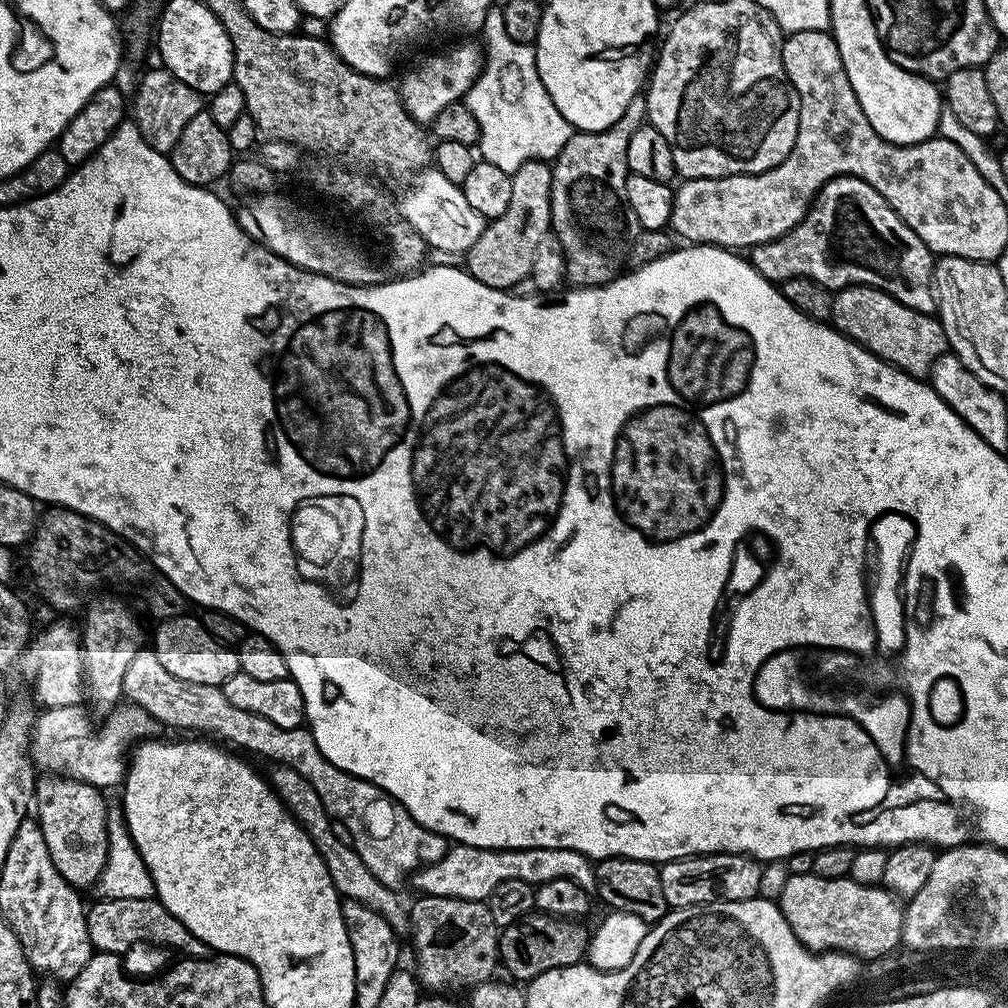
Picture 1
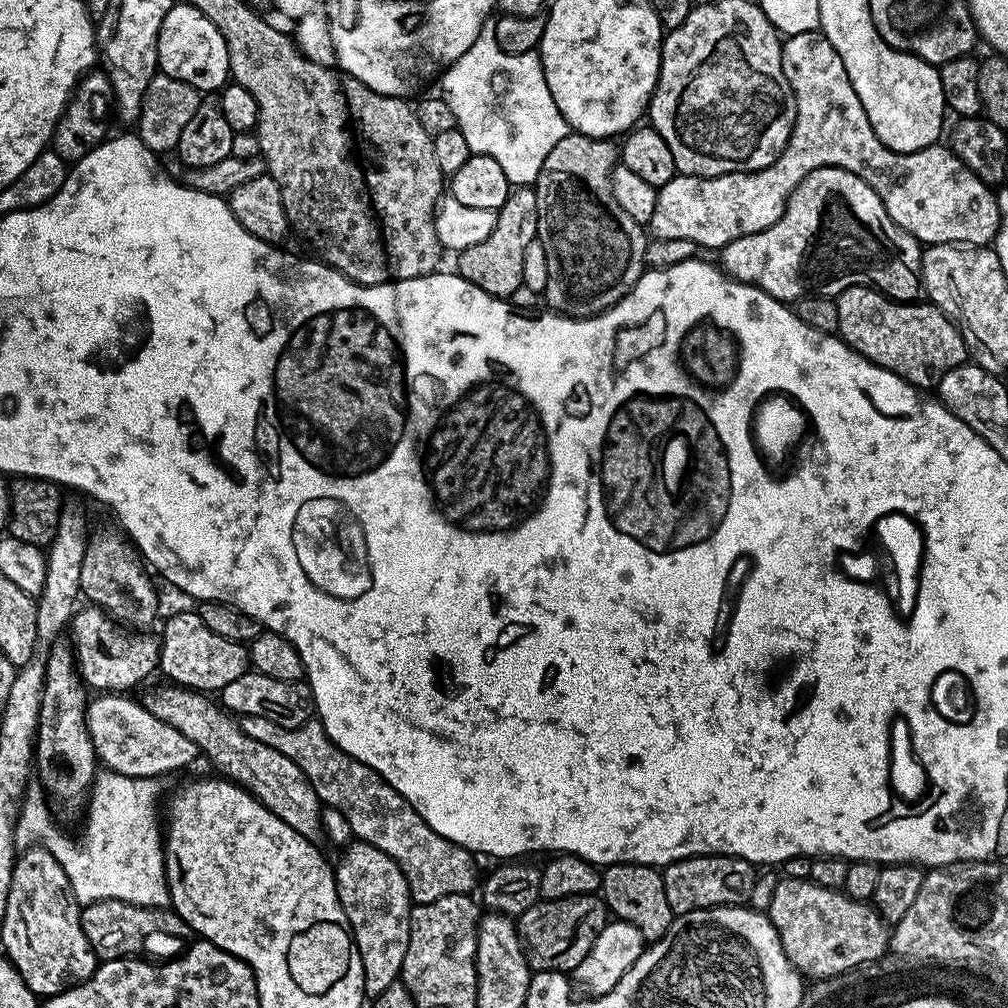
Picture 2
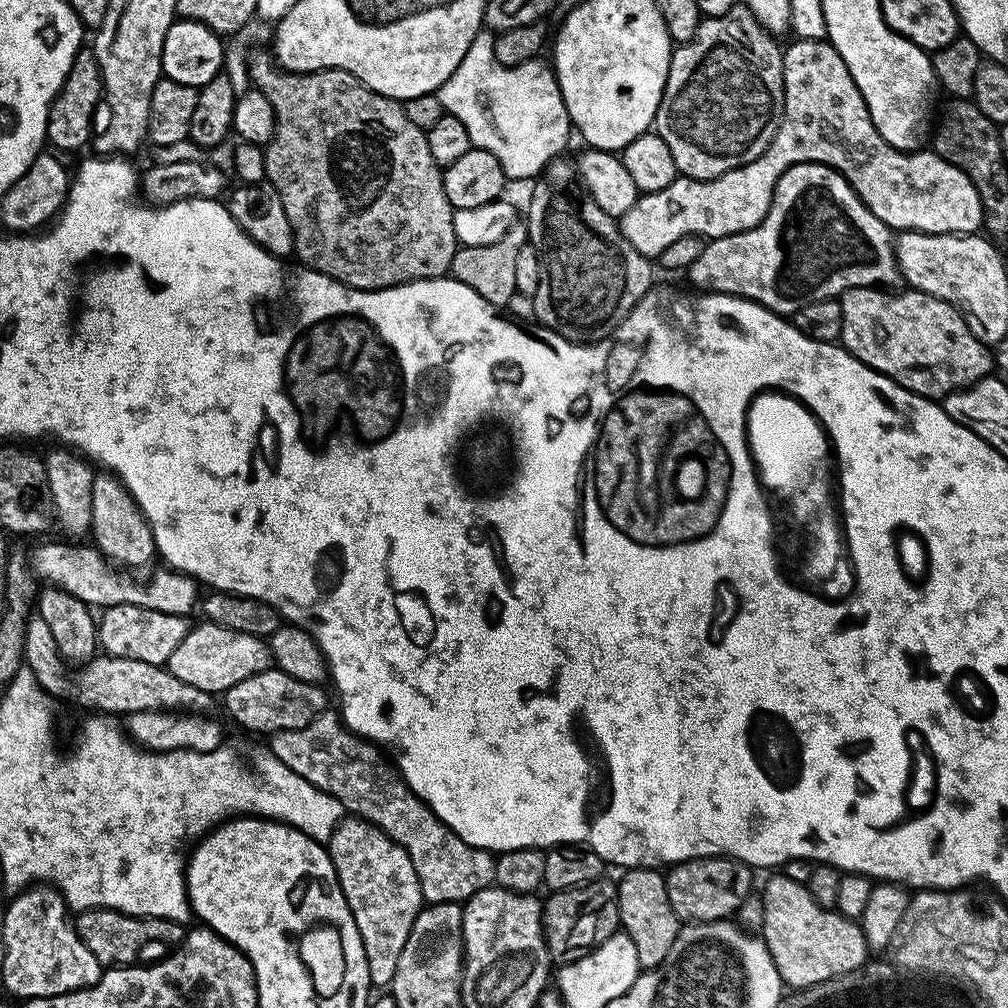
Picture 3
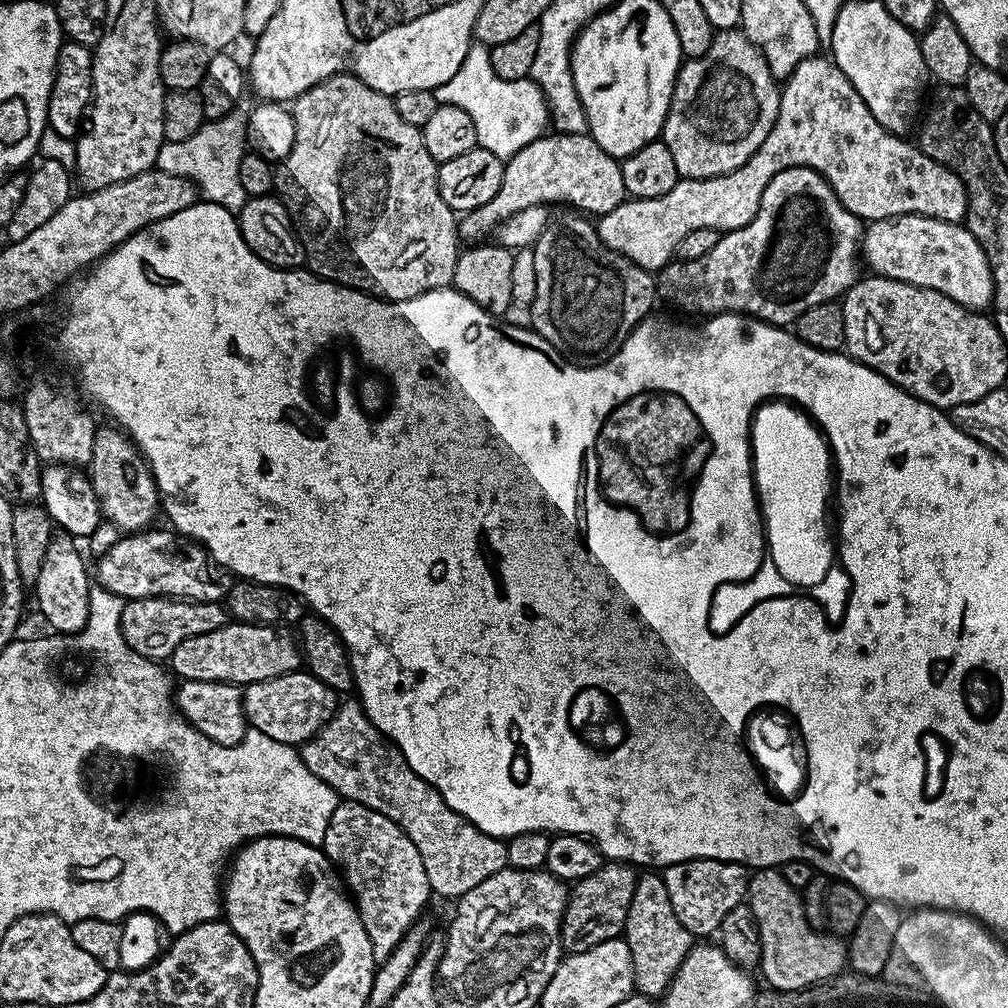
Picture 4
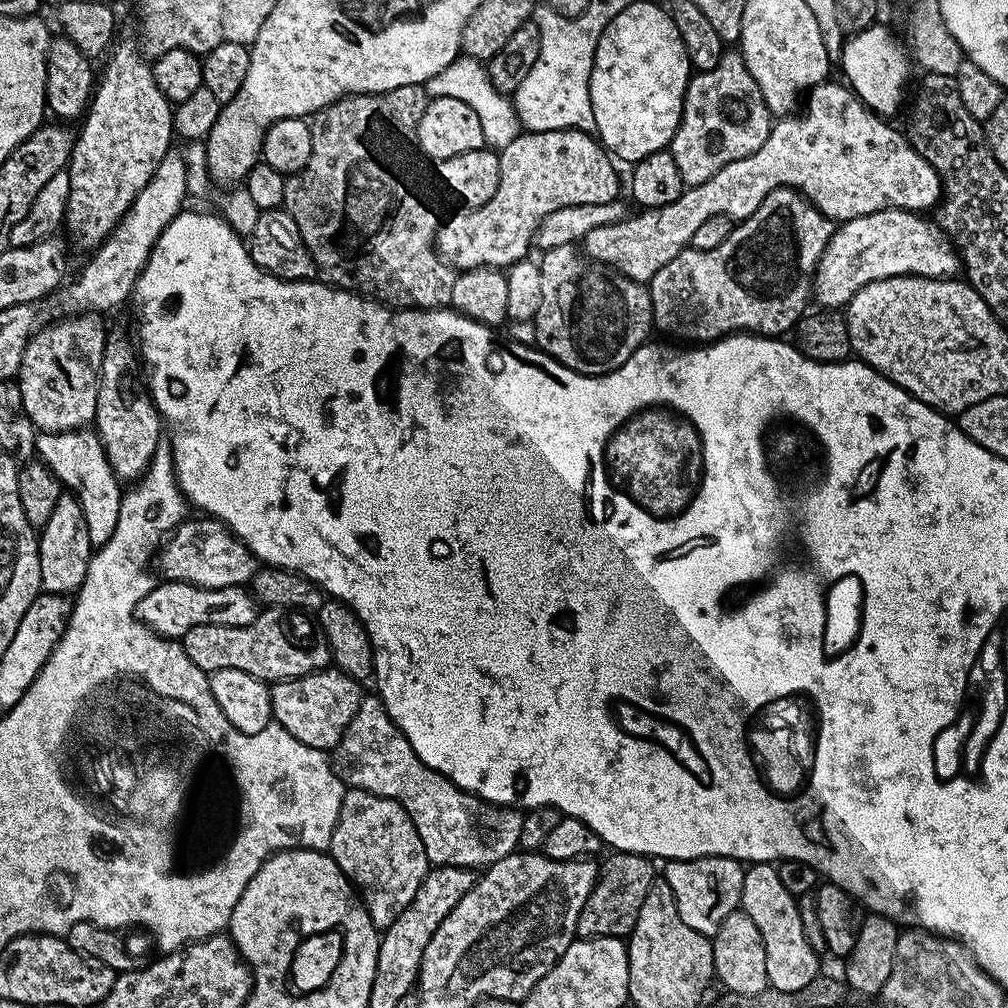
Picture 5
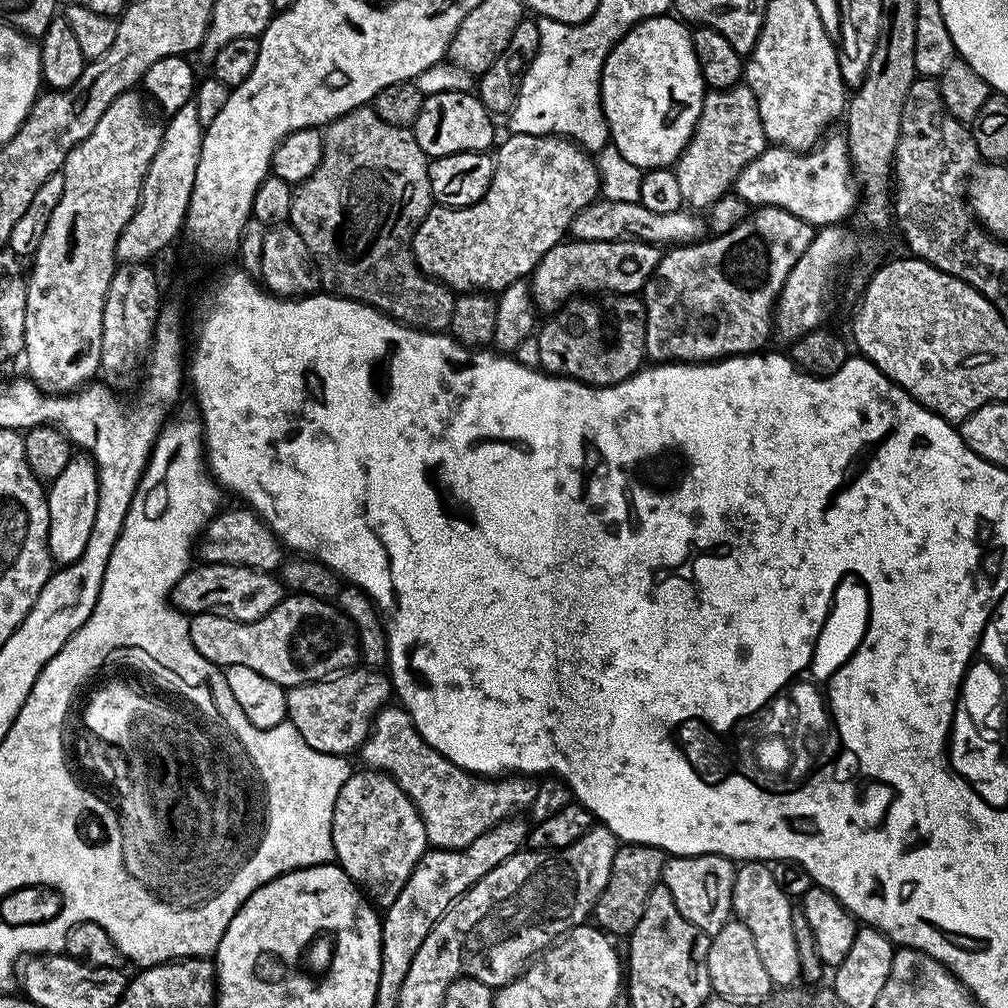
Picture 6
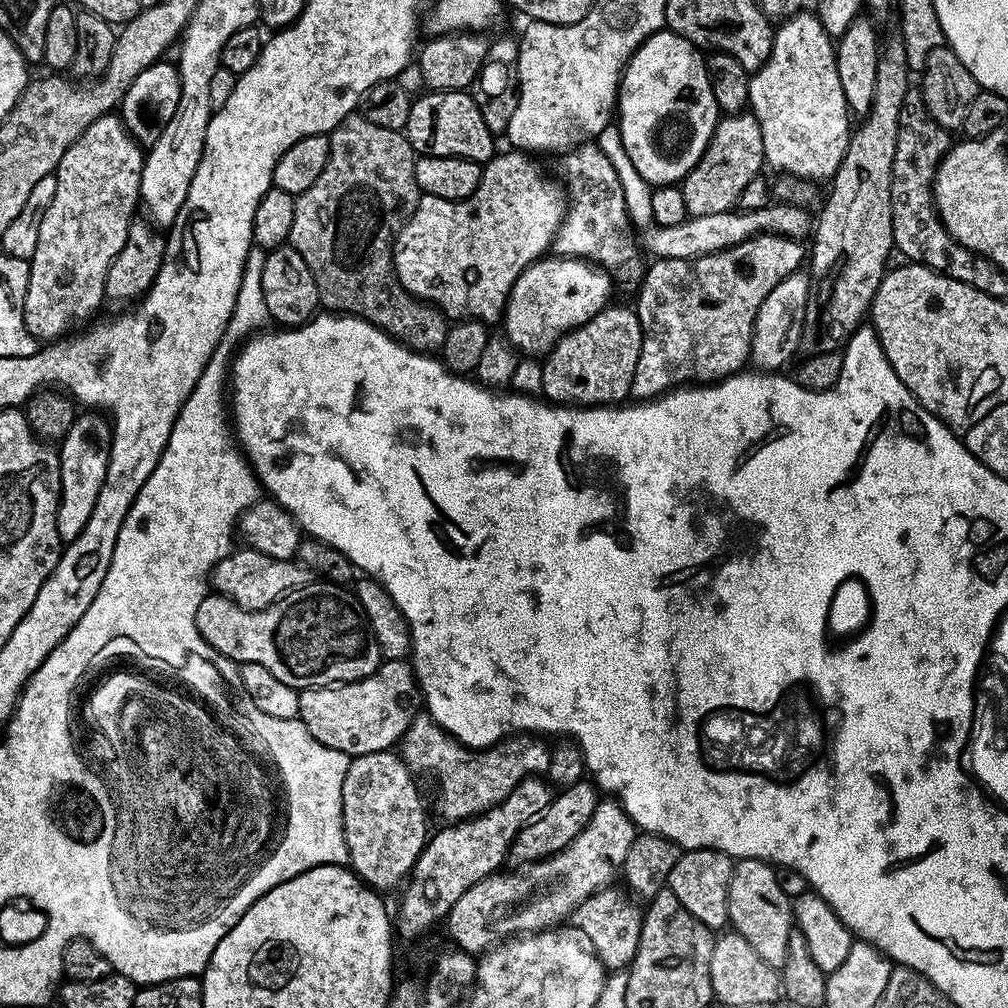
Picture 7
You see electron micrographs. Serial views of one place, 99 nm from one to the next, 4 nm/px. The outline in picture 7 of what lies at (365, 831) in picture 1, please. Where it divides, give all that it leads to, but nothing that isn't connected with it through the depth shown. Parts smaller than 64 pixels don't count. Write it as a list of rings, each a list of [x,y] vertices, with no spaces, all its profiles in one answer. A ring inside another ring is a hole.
[[[420,710],[412,717],[404,736],[400,739],[398,755],[417,777],[432,775],[436,779],[436,788],[440,791],[436,796],[436,808],[440,811],[441,818],[444,822],[459,822],[481,816],[483,812],[502,802],[502,798],[506,798],[506,794],[510,794],[514,786],[518,786],[518,782],[539,777],[546,772],[550,766],[550,748],[540,740],[543,739],[532,734],[513,734],[501,740],[499,744],[493,744],[491,748],[473,750],[458,743],[450,733],[442,730],[442,726],[434,723],[427,711]]]

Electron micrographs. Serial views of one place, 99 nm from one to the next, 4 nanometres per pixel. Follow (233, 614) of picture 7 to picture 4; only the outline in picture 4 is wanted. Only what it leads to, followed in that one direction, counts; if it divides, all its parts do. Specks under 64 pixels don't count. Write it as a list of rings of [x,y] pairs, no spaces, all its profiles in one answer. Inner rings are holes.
[[[223,624],[218,630],[210,630],[210,634],[198,634],[182,641],[170,657],[171,671],[176,671],[181,681],[201,680],[237,686],[285,676],[287,672],[297,671],[298,644],[284,632],[287,631],[271,624]]]

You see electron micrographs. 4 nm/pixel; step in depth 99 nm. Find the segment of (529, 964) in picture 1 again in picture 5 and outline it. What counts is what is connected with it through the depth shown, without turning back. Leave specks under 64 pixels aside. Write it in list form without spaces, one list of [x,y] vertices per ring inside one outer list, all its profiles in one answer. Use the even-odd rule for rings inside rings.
[[[613,851],[598,868],[596,885],[590,890],[590,898],[578,914],[576,936],[585,940],[619,936],[627,938],[632,935],[638,922],[638,910],[642,910],[642,902],[646,902],[646,894],[650,890],[658,872],[652,869],[653,861],[647,856],[639,856],[633,852]]]

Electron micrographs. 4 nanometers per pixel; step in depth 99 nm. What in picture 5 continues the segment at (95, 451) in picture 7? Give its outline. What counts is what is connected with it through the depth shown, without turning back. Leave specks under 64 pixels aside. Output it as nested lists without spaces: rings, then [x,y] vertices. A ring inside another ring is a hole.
[[[71,494],[61,495],[60,500],[54,506],[54,514],[50,514],[50,522],[42,529],[38,536],[38,562],[40,563],[40,586],[45,593],[53,596],[68,596],[75,593],[82,586],[86,578],[86,570],[92,567],[94,545],[90,542],[86,522],[82,518],[80,503]]]

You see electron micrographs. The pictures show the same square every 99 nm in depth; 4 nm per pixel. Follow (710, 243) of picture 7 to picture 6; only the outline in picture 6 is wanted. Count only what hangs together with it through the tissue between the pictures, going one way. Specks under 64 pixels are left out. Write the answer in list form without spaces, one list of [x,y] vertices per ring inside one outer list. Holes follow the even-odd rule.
[[[597,198],[572,219],[570,236],[571,239],[582,242],[641,240],[657,246],[679,246],[694,244],[705,239],[706,220],[703,215],[692,210],[681,210],[674,214],[658,214],[655,210],[646,210],[646,206],[640,203]]]

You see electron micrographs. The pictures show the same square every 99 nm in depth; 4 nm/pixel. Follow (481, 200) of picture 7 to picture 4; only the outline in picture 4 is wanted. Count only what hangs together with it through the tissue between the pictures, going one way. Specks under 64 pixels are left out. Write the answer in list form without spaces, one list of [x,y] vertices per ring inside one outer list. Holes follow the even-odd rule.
[[[545,134],[539,136],[534,142],[530,142],[530,146],[522,146],[522,150],[518,150],[518,154],[514,154],[506,161],[502,174],[502,186],[498,190],[498,194],[494,194],[494,198],[490,198],[490,202],[486,202],[482,207],[463,213],[458,220],[458,232],[465,241],[480,242],[487,237],[484,235],[488,231],[489,235],[506,218],[510,218],[518,210],[526,210],[526,206],[564,204],[560,206],[571,206],[581,213],[599,218],[610,210],[614,210],[614,206],[623,204],[625,199],[620,160],[606,154],[606,150],[602,150],[598,146],[598,142],[592,140],[591,135]]]

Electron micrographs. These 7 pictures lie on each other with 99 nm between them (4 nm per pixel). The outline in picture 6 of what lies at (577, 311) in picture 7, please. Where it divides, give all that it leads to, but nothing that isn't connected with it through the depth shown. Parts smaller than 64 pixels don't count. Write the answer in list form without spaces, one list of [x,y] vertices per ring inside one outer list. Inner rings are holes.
[[[571,238],[555,244],[536,264],[530,277],[532,303],[541,313],[551,314],[569,300],[581,294],[636,294],[643,289],[644,283],[658,266],[662,252],[655,244],[641,240],[607,240],[606,242],[582,242]]]

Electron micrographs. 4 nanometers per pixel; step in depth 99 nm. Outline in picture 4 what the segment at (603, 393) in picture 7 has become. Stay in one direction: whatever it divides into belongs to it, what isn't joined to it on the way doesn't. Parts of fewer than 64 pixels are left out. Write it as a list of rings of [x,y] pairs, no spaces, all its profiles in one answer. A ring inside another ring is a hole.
[[[564,210],[561,212],[564,212],[561,216],[553,215],[551,219],[549,219],[546,230],[542,230],[542,234],[532,248],[532,253],[534,254],[534,270],[538,273],[538,290],[536,291],[534,302],[530,306],[532,311],[531,329],[533,332],[537,332],[542,338],[546,338],[546,342],[550,342],[550,346],[554,346],[554,350],[558,350],[560,355],[571,363],[581,366],[605,364],[609,358],[624,345],[626,338],[633,332],[637,324],[651,313],[648,311],[651,310],[652,303],[657,303],[656,276],[651,272],[647,272],[642,266],[630,262],[630,258],[626,258],[622,254],[618,254],[614,250],[607,248],[602,240],[598,238],[595,223],[593,223],[587,215],[577,214],[572,210]]]

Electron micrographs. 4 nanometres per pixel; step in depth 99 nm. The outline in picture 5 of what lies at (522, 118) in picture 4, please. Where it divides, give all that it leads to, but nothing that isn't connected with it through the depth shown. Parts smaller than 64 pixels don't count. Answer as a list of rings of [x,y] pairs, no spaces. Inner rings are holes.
[[[463,54],[456,57],[446,70],[434,74],[424,83],[424,88],[432,98],[458,98],[473,108],[474,114],[478,114],[478,122],[482,122],[482,134],[485,145],[499,150],[506,147],[522,131],[520,119],[516,116],[513,101],[505,93],[496,92],[488,77],[487,67],[481,61],[472,56]]]

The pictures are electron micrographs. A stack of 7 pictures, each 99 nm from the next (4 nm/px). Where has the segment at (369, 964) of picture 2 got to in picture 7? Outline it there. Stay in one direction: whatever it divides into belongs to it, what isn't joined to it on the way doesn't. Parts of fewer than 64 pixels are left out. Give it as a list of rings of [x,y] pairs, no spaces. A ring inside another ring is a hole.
[[[392,750],[362,754],[348,761],[346,778],[342,782],[342,826],[348,847],[347,863],[373,890],[392,888],[400,879],[403,881],[411,873],[416,859],[430,839],[430,827],[428,828],[428,820],[424,817],[424,804],[420,801],[420,792],[416,789],[415,782],[417,783],[413,772]]]

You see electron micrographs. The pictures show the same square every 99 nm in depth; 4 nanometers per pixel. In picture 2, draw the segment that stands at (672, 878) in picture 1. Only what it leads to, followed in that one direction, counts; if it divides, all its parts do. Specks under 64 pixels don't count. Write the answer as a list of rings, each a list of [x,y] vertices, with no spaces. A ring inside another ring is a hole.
[[[691,856],[685,860],[676,860],[663,869],[666,886],[666,902],[670,902],[670,910],[674,914],[698,910],[699,908],[731,908],[748,904],[750,890],[754,890],[757,869],[741,856]]]

